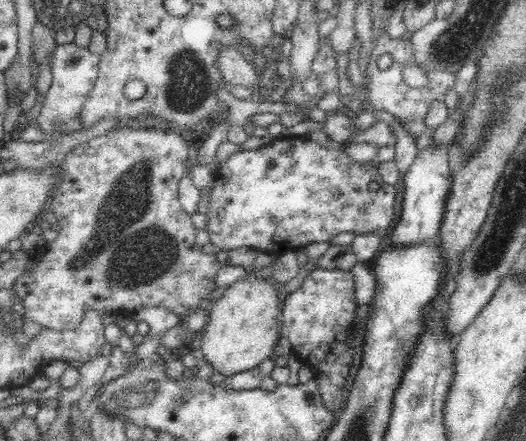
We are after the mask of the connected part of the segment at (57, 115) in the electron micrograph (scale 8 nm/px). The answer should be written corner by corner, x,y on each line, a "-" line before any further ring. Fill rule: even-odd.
74,42
58,44
51,57
51,72
53,73
52,84
45,95
41,112
33,123
53,139
62,134
60,127
81,111
82,104
86,101
98,77
99,55
90,52
88,48
76,46

